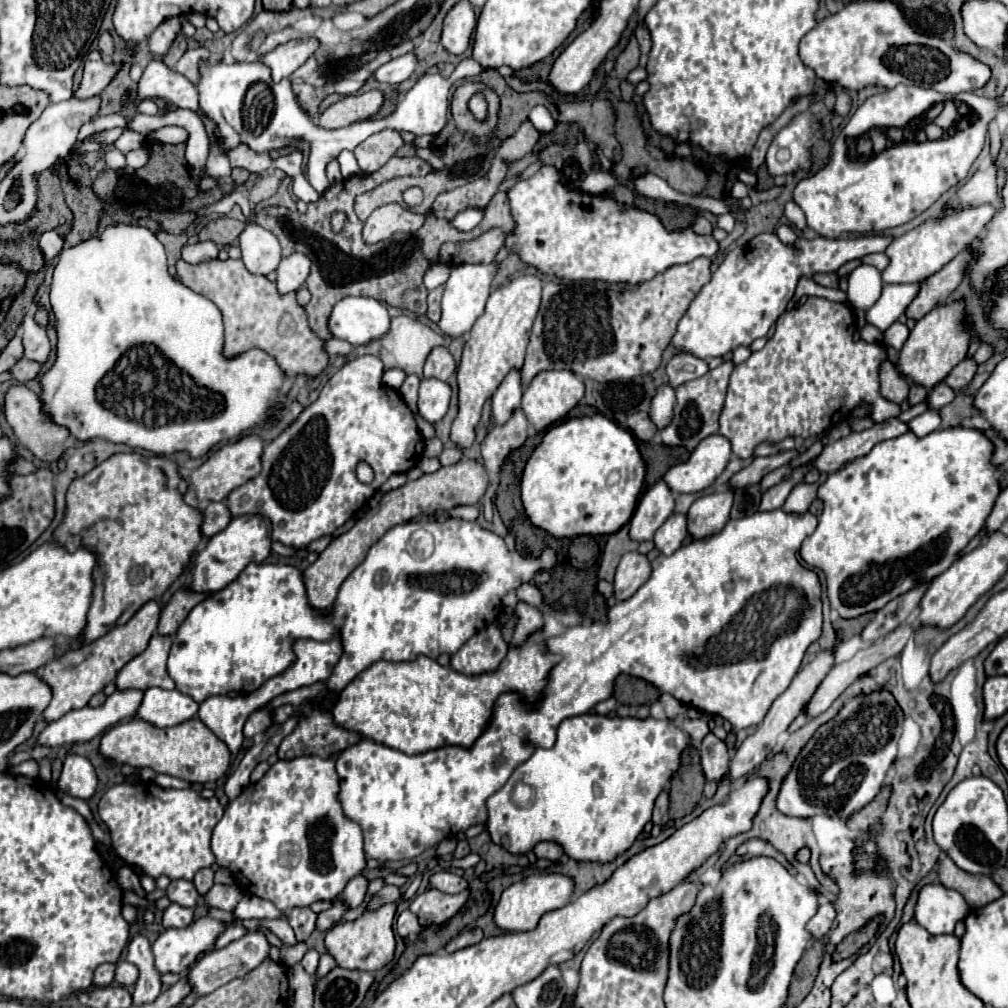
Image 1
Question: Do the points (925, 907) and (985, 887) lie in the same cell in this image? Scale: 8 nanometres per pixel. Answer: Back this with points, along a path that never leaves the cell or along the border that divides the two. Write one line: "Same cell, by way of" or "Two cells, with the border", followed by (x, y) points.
Two cells, with the border (940, 882), (944, 887), (958, 891), (970, 906), (970, 910)

